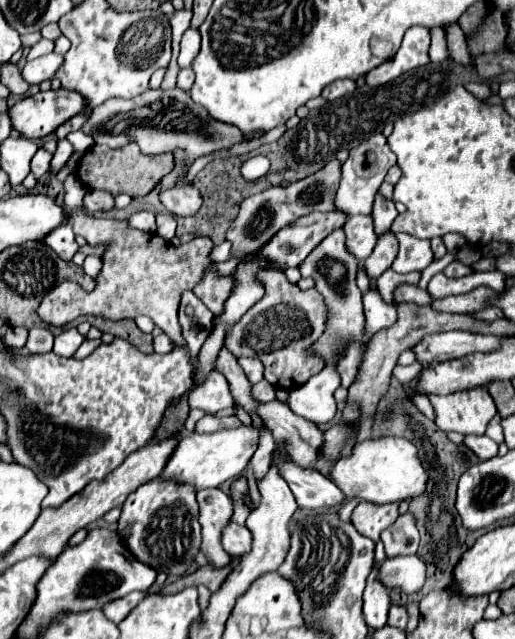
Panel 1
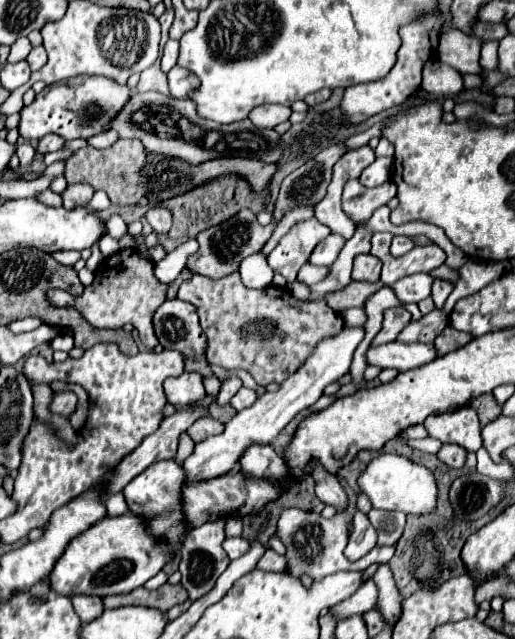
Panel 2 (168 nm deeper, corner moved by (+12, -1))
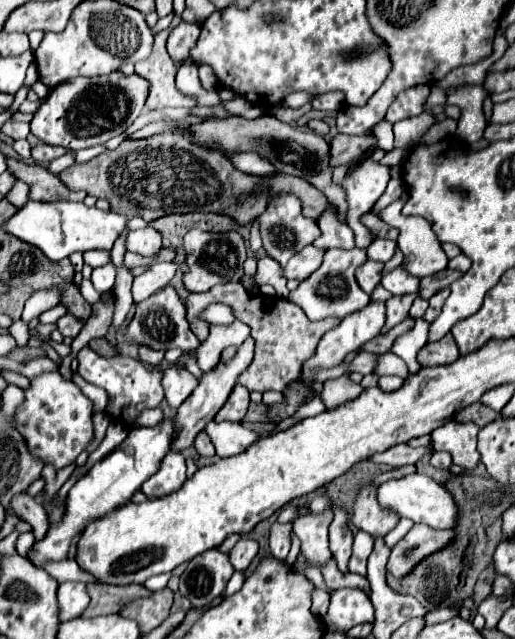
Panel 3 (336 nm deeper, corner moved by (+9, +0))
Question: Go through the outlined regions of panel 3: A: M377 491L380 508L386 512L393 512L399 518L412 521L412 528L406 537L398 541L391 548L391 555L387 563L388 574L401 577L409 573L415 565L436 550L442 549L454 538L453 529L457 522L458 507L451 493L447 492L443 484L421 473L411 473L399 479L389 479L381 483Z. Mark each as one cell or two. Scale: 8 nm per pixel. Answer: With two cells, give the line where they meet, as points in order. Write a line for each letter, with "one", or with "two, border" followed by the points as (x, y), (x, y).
A: two, border (413, 525), (415, 523), (423, 523), (429, 524), (433, 528), (447, 528), (451, 530)

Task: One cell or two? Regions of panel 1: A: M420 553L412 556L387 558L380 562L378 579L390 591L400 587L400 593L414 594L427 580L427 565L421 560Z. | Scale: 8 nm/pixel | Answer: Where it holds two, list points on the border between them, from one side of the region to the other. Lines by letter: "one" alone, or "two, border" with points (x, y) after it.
A: one

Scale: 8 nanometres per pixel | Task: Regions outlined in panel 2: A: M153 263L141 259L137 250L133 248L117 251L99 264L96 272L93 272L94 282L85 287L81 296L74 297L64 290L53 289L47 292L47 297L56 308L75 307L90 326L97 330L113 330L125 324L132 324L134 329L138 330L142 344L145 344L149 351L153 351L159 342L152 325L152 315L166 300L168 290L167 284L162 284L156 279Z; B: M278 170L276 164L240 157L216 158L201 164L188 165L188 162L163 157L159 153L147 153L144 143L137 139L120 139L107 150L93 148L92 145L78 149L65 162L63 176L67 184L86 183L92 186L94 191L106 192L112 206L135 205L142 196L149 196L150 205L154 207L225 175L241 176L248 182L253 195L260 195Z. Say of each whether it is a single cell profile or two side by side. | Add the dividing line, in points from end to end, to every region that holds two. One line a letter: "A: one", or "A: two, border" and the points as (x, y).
A: one
B: one

